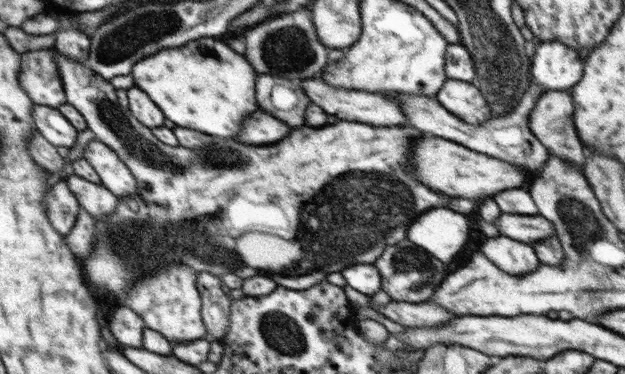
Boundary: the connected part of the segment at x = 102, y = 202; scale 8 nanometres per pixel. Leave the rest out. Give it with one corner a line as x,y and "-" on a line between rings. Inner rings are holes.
71,174
64,179
81,205
83,213
88,213
96,221
116,209
119,197
104,185
96,185
83,177

